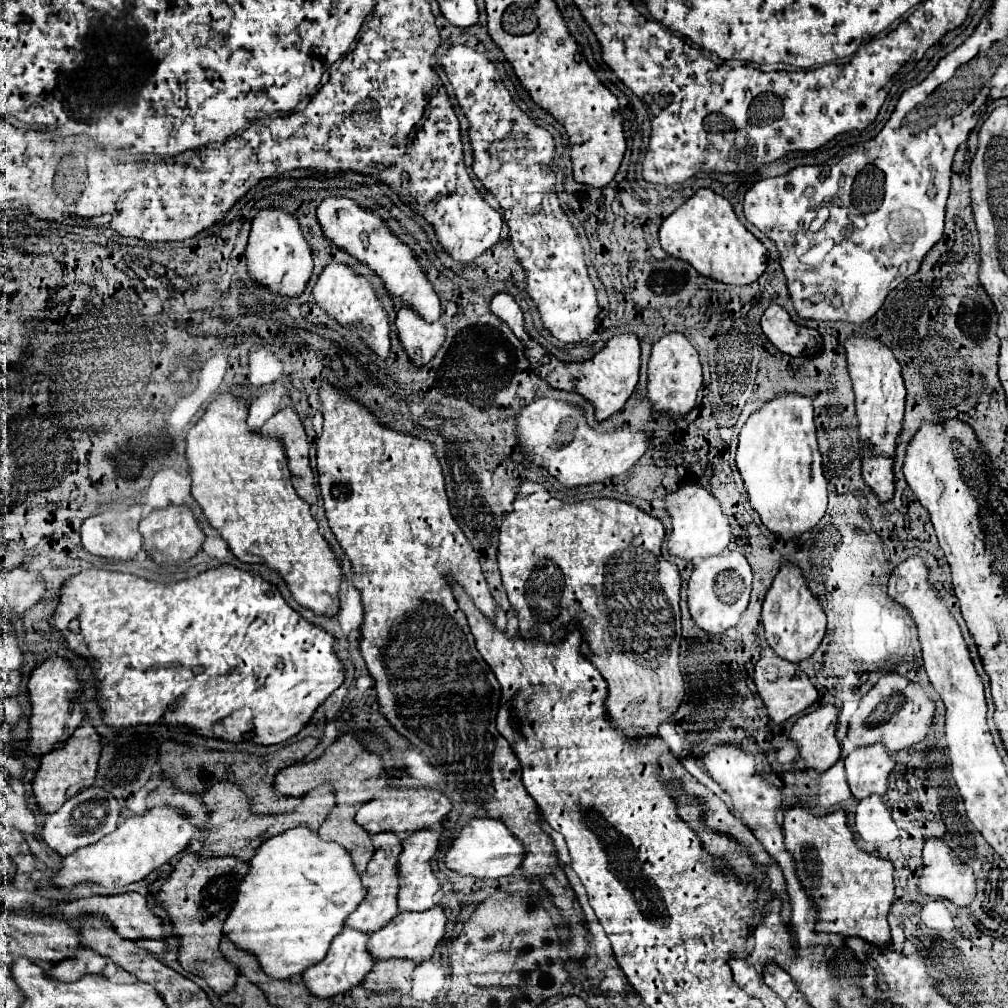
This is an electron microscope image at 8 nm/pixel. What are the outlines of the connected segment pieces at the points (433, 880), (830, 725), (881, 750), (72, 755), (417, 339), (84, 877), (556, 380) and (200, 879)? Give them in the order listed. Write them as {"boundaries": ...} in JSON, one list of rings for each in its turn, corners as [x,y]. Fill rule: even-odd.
{"boundaries":[[[[439,825],[431,827],[431,829],[421,829],[421,831],[413,833],[403,843],[403,851],[397,861],[397,873],[399,873],[397,905],[399,905],[399,911],[427,911],[427,909],[433,909],[439,903],[439,899],[443,897],[441,885],[431,869],[431,859],[437,853],[441,833],[443,833],[443,829]]],[[[821,705],[813,713],[801,715],[789,729],[789,739],[799,749],[803,769],[825,773],[837,763],[841,753],[841,743],[835,735],[837,717],[837,707]]],[[[881,743],[857,747],[845,759],[847,783],[853,797],[861,801],[871,795],[883,795],[887,791],[887,779],[893,767],[895,761]]],[[[81,725],[75,729],[75,733],[69,737],[69,741],[61,747],[51,751],[41,759],[41,767],[33,779],[33,797],[43,813],[57,811],[67,799],[77,795],[81,789],[91,787],[95,773],[97,773],[97,761],[101,753],[101,739],[93,731],[91,725]]],[[[403,307],[395,319],[399,341],[413,365],[429,363],[445,341],[445,327],[437,323],[425,323],[413,309]]],[[[153,807],[145,815],[131,817],[119,823],[119,827],[103,837],[99,843],[83,847],[65,857],[61,869],[51,877],[51,885],[59,889],[73,889],[79,883],[99,883],[103,887],[123,887],[145,879],[149,873],[165,865],[171,857],[183,853],[189,841],[199,833],[199,827],[191,823],[175,807]]],[[[507,293],[495,295],[489,309],[493,311],[493,315],[497,315],[503,323],[507,323],[511,327],[511,331],[517,335],[517,339],[525,347],[525,357],[529,361],[531,371],[537,373],[545,383],[549,383],[549,387],[559,389],[559,391],[571,391],[571,393],[577,393],[577,395],[585,397],[593,405],[597,421],[605,421],[613,413],[621,411],[621,407],[625,405],[625,401],[633,393],[633,389],[637,385],[637,379],[639,379],[639,339],[635,335],[625,333],[625,335],[613,337],[591,361],[569,363],[567,365],[567,363],[561,363],[555,357],[551,357],[537,341],[533,341],[525,333],[521,307],[517,305],[517,301],[511,295],[507,295]]],[[[183,855],[163,883],[161,891],[157,893],[155,901],[163,907],[171,919],[173,935],[179,939],[179,955],[177,961],[185,971],[205,979],[205,983],[221,997],[235,987],[235,979],[239,975],[237,967],[229,963],[219,953],[219,941],[223,937],[221,927],[229,915],[229,909],[235,903],[237,887],[247,875],[249,865],[235,857],[211,857],[211,859],[197,859],[197,855]]]]}

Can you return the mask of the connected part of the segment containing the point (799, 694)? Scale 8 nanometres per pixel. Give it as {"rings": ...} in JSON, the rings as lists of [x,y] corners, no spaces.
{"rings":[[[769,655],[769,657],[759,659],[757,665],[755,665],[753,679],[755,679],[755,685],[757,685],[757,693],[763,699],[763,707],[767,709],[767,715],[773,723],[787,721],[789,717],[805,711],[809,705],[813,705],[819,699],[817,689],[813,687],[811,679],[805,673],[801,673],[799,665],[785,661],[777,655]]]}

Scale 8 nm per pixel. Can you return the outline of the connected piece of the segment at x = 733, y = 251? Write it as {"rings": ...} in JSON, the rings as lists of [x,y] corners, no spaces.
{"rings":[[[699,189],[689,201],[673,211],[659,231],[661,247],[673,259],[681,259],[697,269],[703,277],[727,285],[749,285],[761,277],[769,253],[737,219],[731,203],[711,189]]]}

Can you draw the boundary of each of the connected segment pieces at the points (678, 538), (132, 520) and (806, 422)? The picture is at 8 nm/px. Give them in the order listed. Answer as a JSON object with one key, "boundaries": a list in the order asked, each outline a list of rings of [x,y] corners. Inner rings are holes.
{"boundaries":[[[[683,485],[681,489],[669,493],[665,497],[665,511],[671,517],[673,531],[667,541],[667,551],[679,559],[693,561],[699,557],[719,555],[727,549],[731,541],[731,527],[729,521],[717,503],[717,499],[703,487],[697,485]]],[[[129,505],[121,511],[103,511],[103,515],[93,515],[83,521],[81,525],[81,543],[91,555],[99,555],[105,559],[115,561],[129,561],[135,559],[143,547],[141,533],[137,529],[141,521],[141,505]]],[[[797,393],[779,395],[765,403],[741,429],[737,469],[743,477],[749,503],[759,513],[763,525],[783,539],[799,537],[813,529],[825,515],[827,485],[823,485],[821,475],[813,477],[817,453],[813,405]]]]}

